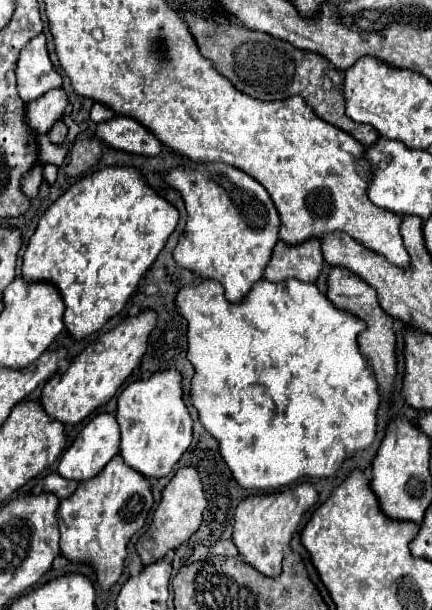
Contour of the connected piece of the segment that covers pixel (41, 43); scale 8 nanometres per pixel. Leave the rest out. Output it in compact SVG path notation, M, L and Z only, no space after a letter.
M36 35L20 53L16 63L18 95L24 103L38 99L50 89L62 87L62 77L54 71L46 51L46 37Z

